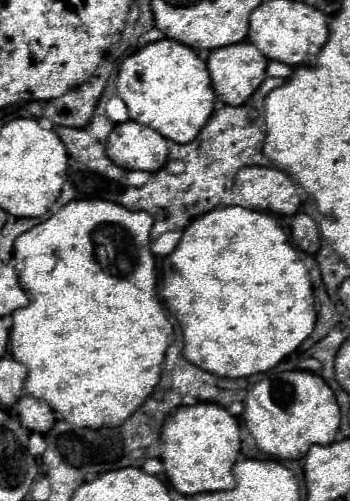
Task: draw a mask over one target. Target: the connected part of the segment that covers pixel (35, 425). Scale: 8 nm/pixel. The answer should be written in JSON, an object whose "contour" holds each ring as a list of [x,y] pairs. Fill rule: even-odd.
{"contour":[[[24,394],[24,398],[20,398],[18,412],[20,412],[22,424],[28,430],[34,430],[40,434],[48,432],[56,424],[56,412],[48,406],[48,402],[34,398],[30,394]]]}

